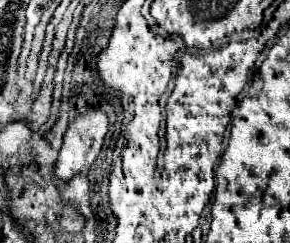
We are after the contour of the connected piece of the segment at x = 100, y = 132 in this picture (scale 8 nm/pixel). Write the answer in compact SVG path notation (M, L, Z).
M88 111L76 115L64 133L64 143L54 165L54 177L70 181L74 175L86 173L98 157L106 133L108 117L104 113Z

